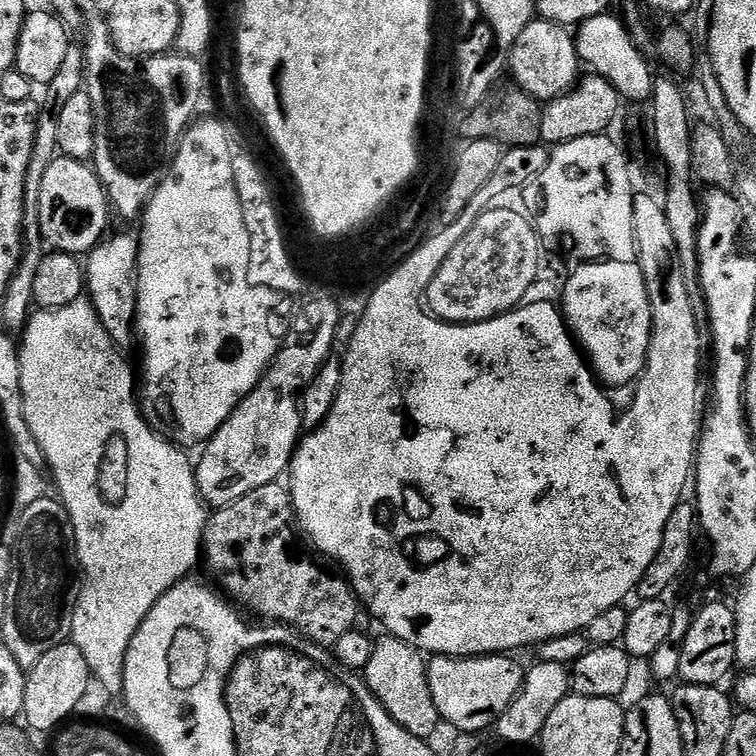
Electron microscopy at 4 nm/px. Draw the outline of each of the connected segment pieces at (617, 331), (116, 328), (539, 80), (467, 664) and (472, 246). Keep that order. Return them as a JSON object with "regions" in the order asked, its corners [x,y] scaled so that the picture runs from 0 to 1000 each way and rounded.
{"regions":[[[[823,349],[772,354],[759,365],[754,378],[743,381],[741,396],[751,402],[747,423],[790,501],[804,513],[840,507],[851,496],[862,451],[862,405],[849,360]]],[[[153,312],[127,324],[114,340],[114,386],[153,459],[164,463],[177,450],[180,431],[180,343],[185,335],[181,313]]],[[[705,24],[685,45],[677,67],[671,70],[669,85],[677,90],[681,115],[698,122],[709,132],[724,135],[747,127],[762,115],[770,101],[767,74],[762,70],[758,44],[747,33],[734,32],[718,24]]],[[[672,865],[634,870],[578,868],[565,874],[569,918],[583,954],[608,968],[644,970],[680,929],[693,905],[694,885]]],[[[653,280],[635,291],[630,304],[614,316],[614,320],[598,331],[586,344],[579,362],[570,370],[563,388],[563,399],[573,405],[577,417],[595,426],[616,423],[651,423],[656,418],[687,406],[701,381],[708,376],[712,362],[717,360],[716,313],[701,307],[698,296],[675,283],[675,280]]]]}

